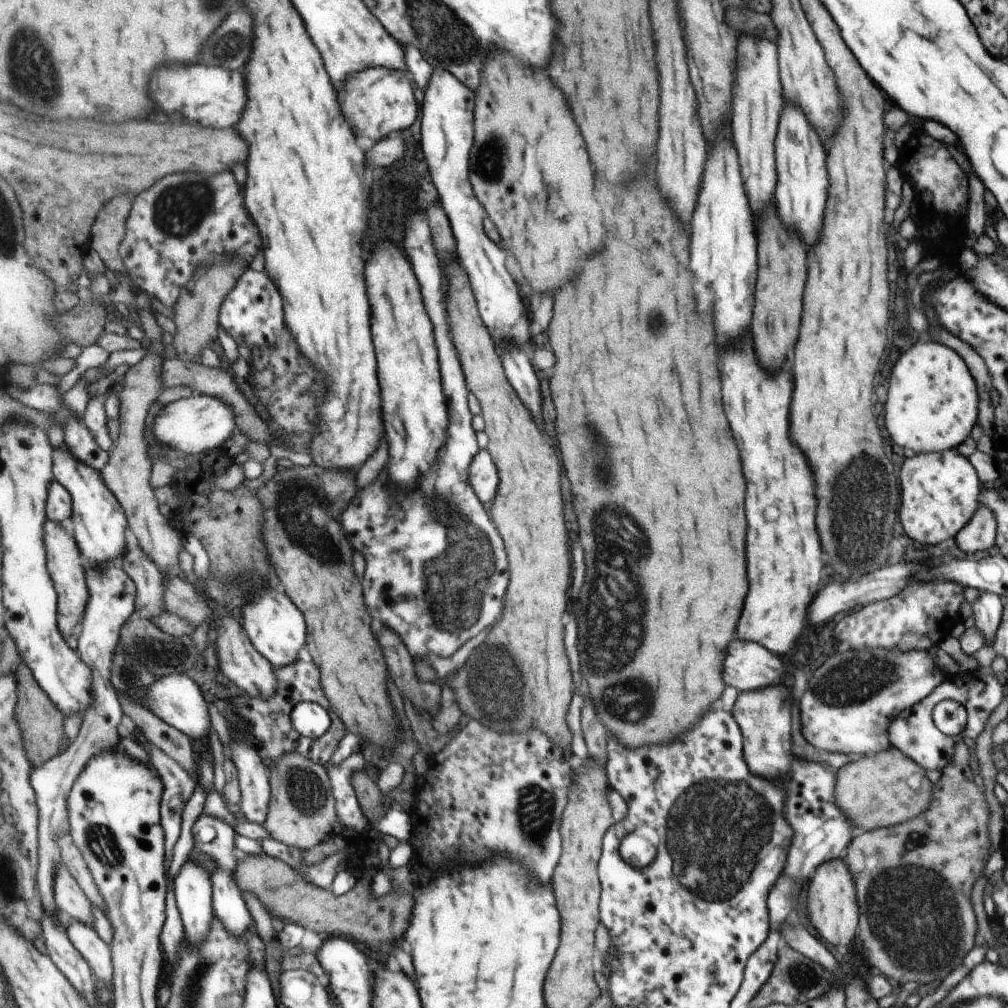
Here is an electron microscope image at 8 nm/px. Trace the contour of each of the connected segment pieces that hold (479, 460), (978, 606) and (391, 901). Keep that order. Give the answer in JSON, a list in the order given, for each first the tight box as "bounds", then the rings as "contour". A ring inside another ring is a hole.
[{"bounds":[470,450,499,504],"contour":[[[487,450],[479,452],[470,466],[470,483],[483,504],[493,502],[499,488],[497,466]]]},{"bounds":[971,592,1002,641],"contour":[[[979,592],[979,599],[971,603],[974,627],[981,633],[985,641],[994,639],[995,631],[1002,615],[1002,600],[996,594]]]},{"bounds":[235,854,413,950],"contour":[[[240,854],[240,863],[235,869],[235,876],[241,890],[248,890],[255,894],[255,897],[269,910],[273,916],[287,923],[297,923],[309,928],[321,937],[341,935],[342,937],[353,938],[359,942],[366,943],[366,946],[375,950],[379,949],[379,944],[389,941],[391,945],[396,945],[402,937],[401,918],[411,918],[413,912],[413,896],[409,893],[395,894],[391,892],[384,897],[375,897],[372,892],[372,884],[369,878],[359,879],[357,886],[347,894],[336,895],[331,889],[325,890],[301,878],[295,869],[288,865],[279,857],[266,855]]]}]

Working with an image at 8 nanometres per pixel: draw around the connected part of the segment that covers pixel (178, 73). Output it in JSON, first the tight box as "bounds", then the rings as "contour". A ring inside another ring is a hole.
{"bounds":[151,64,247,129],"contour":[[[169,64],[167,68],[159,68],[159,72],[155,72],[155,76],[151,78],[151,100],[155,100],[157,110],[165,114],[179,112],[185,116],[189,124],[203,124],[204,127],[212,129],[229,129],[241,120],[241,112],[247,106],[247,86],[241,72],[229,72],[225,68],[205,66],[205,64],[193,64],[193,66],[179,64],[179,68],[171,68]]]}

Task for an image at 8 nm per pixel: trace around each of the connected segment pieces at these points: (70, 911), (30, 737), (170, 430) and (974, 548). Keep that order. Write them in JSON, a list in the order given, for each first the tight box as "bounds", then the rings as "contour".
[{"bounds":[54,862,94,923],"contour":[[[63,862],[57,869],[54,889],[59,911],[70,920],[92,923],[94,904]]]},{"bounds":[12,660,66,766],"contour":[[[12,660],[15,667],[15,676],[18,680],[18,704],[16,716],[22,735],[25,748],[33,766],[42,765],[55,755],[62,753],[66,748],[61,749],[61,742],[65,738],[65,715],[55,706],[47,691],[39,684],[31,667],[23,660]]]},{"bounds":[153,394,238,454],"contour":[[[201,394],[162,406],[153,423],[153,433],[161,443],[187,454],[219,449],[235,428],[238,429],[238,414],[234,409],[217,397]]]},{"bounds":[954,506,996,554],"contour":[[[980,506],[970,522],[954,536],[957,548],[965,554],[983,552],[995,544],[996,522],[993,513]]]}]

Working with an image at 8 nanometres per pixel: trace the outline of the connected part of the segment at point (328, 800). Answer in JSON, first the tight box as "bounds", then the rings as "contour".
{"bounds":[263,753,345,851],"contour":[[[287,753],[281,759],[268,767],[272,774],[272,792],[275,798],[271,801],[270,815],[263,825],[273,839],[280,840],[281,843],[288,844],[295,851],[313,848],[318,844],[327,842],[337,835],[337,832],[343,832],[345,826],[338,818],[338,808],[336,807],[336,798],[332,789],[330,773],[324,765],[320,765],[299,753]]]}

